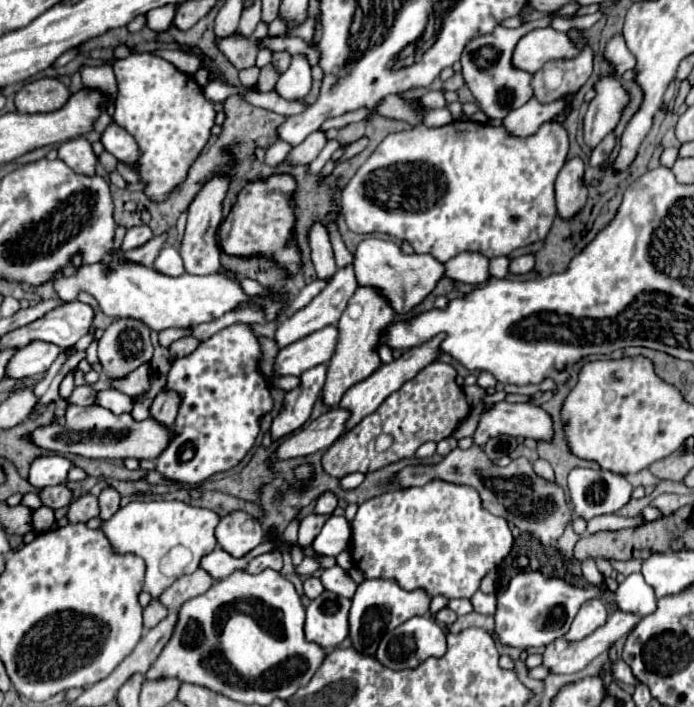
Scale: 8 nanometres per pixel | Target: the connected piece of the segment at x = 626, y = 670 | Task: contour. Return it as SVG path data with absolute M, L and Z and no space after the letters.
M623 660L613 662L613 664L611 664L611 672L613 672L613 678L617 678L617 680L621 680L621 682L625 682L625 684L633 684L633 686L639 684L639 680L631 674L631 668L629 668L627 662L623 662Z

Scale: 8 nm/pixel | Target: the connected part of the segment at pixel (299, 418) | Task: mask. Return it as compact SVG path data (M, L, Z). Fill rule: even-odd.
M319 364L311 370L307 370L301 376L301 386L287 392L285 406L283 406L281 414L273 420L273 426L271 426L271 438L273 440L281 440L283 436L293 434L295 430L299 430L309 420L313 404L317 402L319 392L323 388L325 372L327 372L325 364Z

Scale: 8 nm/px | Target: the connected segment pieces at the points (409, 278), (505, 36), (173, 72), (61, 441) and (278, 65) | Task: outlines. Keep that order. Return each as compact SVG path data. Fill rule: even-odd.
M365 238L355 252L355 278L359 286L371 286L391 302L391 308L399 318L407 318L409 312L419 306L445 276L445 264L431 254L405 254L393 240Z
M523 24L521 28L515 28L515 30L497 26L493 30L493 34L479 36L465 46L465 52L461 56L463 78L469 86L469 90L473 92L473 96L477 98L481 110L491 120L503 120L511 110L527 104L533 98L533 90L531 90L533 74L527 74L525 70L515 70L515 66L511 62L511 54L515 50L519 38L525 36L529 30L531 30L529 24Z
M149 52L129 54L117 60L113 70L119 88L113 120L133 134L143 152L137 172L143 182L147 182L145 194L155 200L165 200L165 196L185 180L189 166L209 140L215 124L213 104L203 96L201 86L193 82L191 76Z
M71 406L67 410L67 422L61 426L55 420L49 426L33 432L33 442L41 448L61 454L79 454L85 458L157 458L169 444L171 432L157 424L153 418L135 422L131 414L113 414L101 406Z
M285 50L275 52L275 54L273 54L273 60L271 60L271 64L275 66L275 70L277 70L279 74L283 74L283 70L287 70L289 62L291 62L291 54L285 52Z

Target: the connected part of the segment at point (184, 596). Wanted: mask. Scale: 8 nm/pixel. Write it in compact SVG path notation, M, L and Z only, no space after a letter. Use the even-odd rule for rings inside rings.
M197 568L193 574L179 578L171 588L167 588L161 596L159 602L163 606L167 606L167 610L179 610L179 606L183 606L183 602L207 592L211 588L215 580L201 568Z

